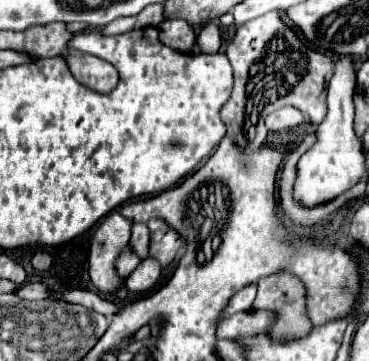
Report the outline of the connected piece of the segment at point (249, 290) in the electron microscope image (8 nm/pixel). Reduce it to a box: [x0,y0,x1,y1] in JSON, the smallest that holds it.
[224,283,257,317]

